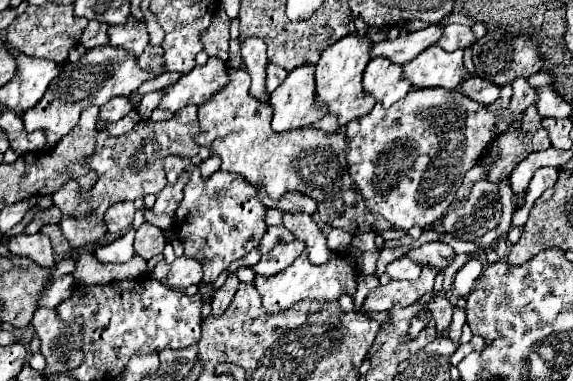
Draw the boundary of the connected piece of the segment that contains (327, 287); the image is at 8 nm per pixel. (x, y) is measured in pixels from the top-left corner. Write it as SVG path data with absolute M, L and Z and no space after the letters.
M304 251L290 267L276 273L274 277L258 277L254 287L262 295L262 303L266 313L280 313L282 309L290 309L290 305L304 301L304 299L318 299L318 301L338 301L342 293L356 293L356 277L358 269L344 259L340 253L332 253L332 257L322 265L312 265L308 261L308 253Z

